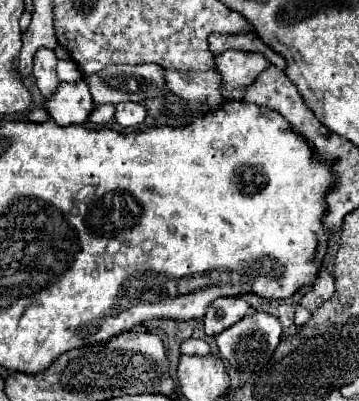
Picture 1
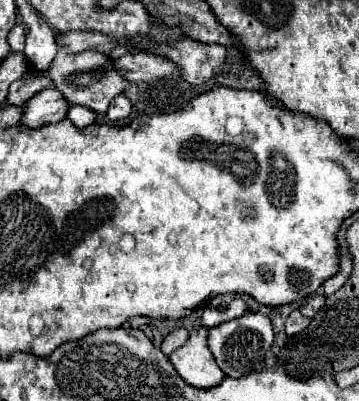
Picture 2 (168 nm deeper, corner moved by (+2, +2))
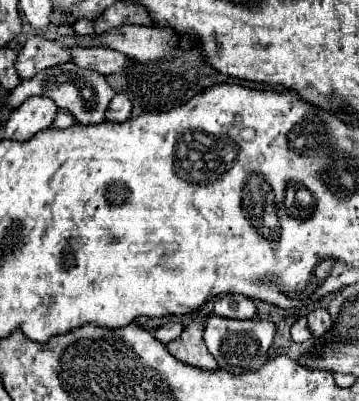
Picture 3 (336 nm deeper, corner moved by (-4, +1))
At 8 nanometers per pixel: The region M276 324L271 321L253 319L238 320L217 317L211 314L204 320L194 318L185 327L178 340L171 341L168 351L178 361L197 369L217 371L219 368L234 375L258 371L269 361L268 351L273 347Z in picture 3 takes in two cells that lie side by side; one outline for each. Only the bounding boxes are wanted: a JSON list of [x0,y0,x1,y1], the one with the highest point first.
[[204,314,276,375],[167,318,219,371]]

